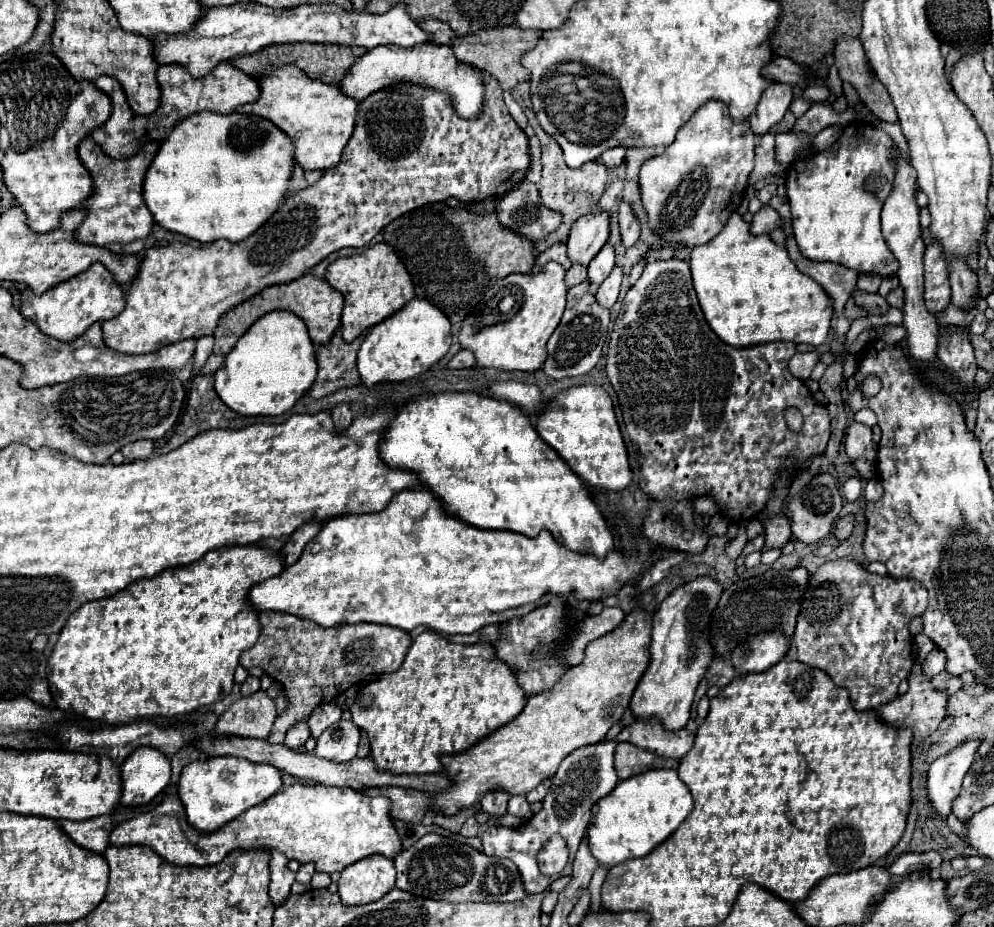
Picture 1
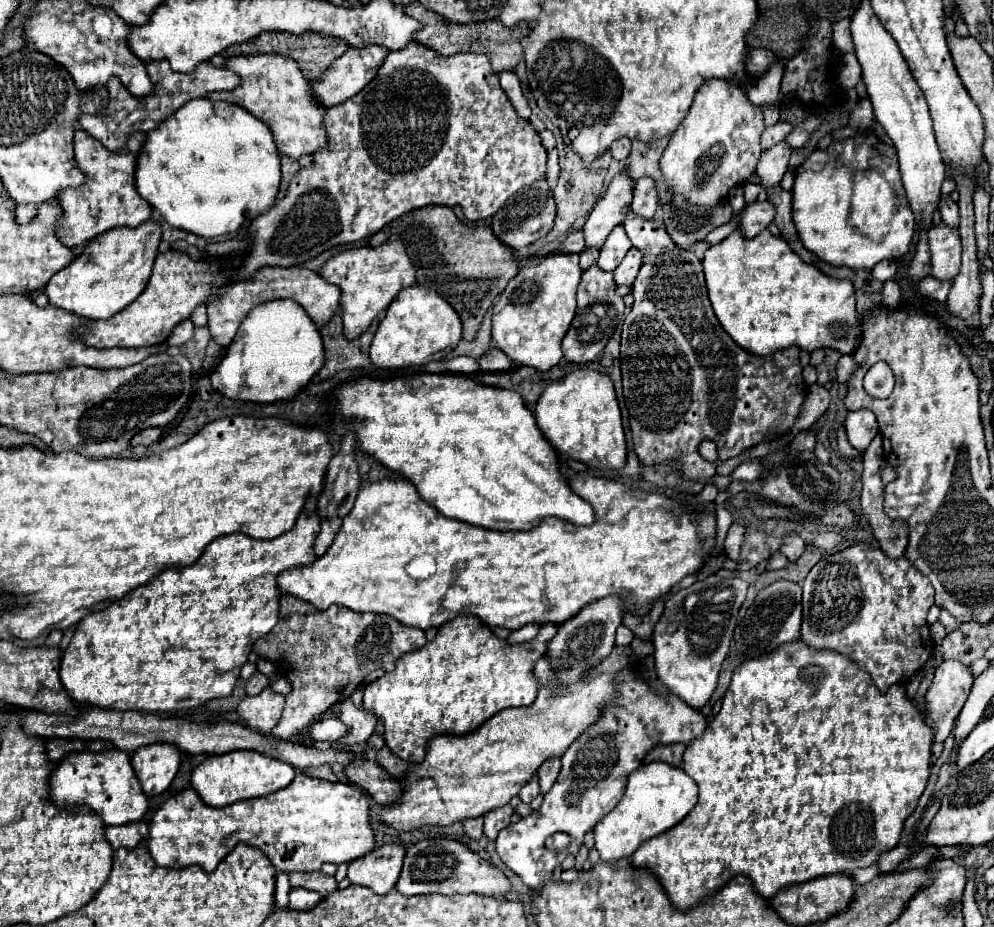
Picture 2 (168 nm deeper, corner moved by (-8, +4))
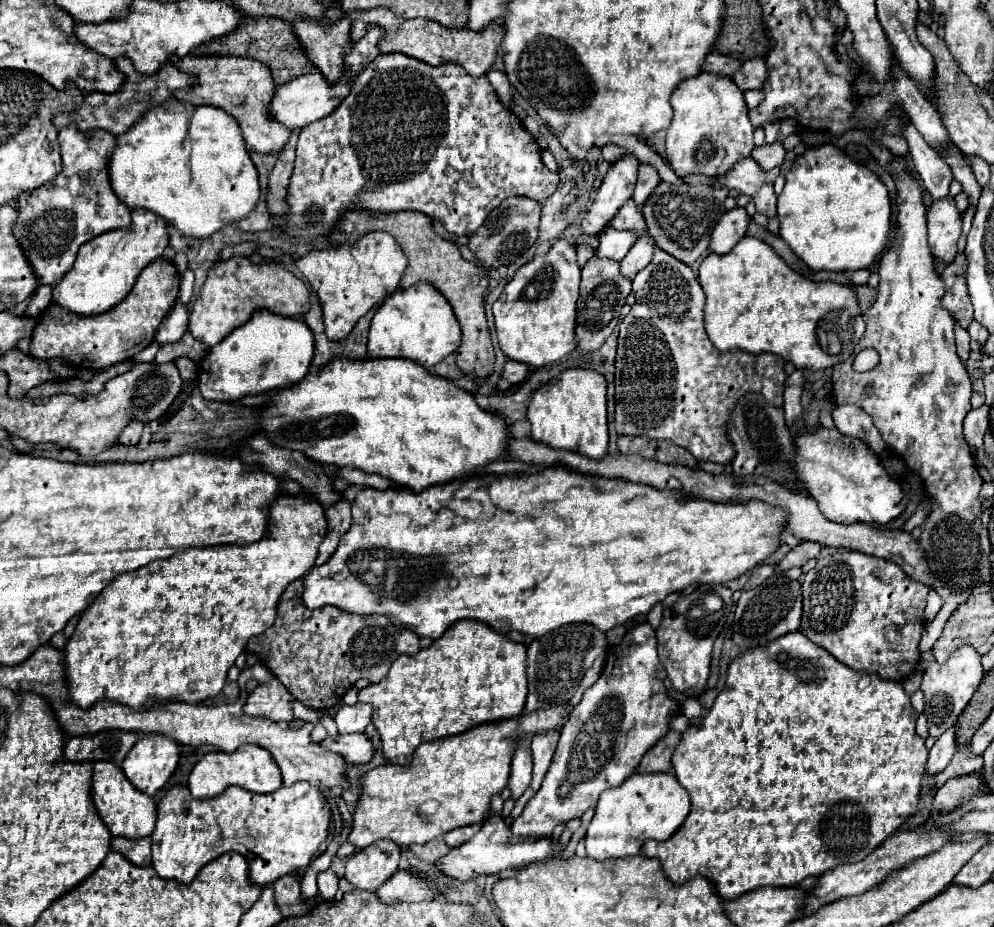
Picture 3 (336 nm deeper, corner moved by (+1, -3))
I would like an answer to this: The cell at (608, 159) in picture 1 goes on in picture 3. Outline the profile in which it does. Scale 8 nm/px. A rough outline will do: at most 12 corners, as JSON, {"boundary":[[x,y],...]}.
{"boundary":[[606,144],[602,148],[602,158],[614,164],[622,150],[616,144]]}

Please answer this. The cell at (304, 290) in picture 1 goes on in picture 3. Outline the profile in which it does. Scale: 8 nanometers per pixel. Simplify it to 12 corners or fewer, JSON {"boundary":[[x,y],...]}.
{"boundary":[[232,256],[208,270],[190,332],[212,348],[260,308],[310,310],[276,264]]}

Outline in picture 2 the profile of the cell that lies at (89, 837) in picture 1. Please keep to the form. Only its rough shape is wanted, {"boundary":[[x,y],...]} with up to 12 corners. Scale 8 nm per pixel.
{"boundary":[[145,821],[107,827],[113,849],[135,849],[149,837]]}

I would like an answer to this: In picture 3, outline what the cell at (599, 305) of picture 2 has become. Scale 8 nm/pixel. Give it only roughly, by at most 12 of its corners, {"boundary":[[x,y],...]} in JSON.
{"boundary":[[590,258],[576,304],[576,350],[602,348],[630,280],[620,264]]}

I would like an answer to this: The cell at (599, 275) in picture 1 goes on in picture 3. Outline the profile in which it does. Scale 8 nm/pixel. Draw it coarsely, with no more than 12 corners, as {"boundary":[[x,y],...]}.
{"boundary":[[604,228],[596,256],[620,262],[634,242],[632,232]]}

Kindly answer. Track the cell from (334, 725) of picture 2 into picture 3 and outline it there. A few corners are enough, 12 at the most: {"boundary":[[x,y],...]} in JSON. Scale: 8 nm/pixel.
{"boundary":[[366,734],[324,738],[324,750],[338,752],[348,764],[374,756]]}

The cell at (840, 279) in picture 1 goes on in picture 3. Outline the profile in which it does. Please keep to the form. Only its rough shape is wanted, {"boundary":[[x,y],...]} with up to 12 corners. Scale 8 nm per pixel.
{"boundary":[[764,184],[754,194],[756,212],[776,216],[776,194],[772,184]]}

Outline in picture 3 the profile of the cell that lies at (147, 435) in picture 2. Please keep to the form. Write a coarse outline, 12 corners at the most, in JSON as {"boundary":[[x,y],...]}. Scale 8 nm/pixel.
{"boundary":[[130,422],[120,434],[118,442],[136,446],[144,424]]}

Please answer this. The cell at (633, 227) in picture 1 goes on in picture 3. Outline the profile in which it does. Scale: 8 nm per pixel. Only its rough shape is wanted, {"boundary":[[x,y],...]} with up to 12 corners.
{"boundary":[[640,164],[632,200],[638,208],[660,182],[658,172]]}

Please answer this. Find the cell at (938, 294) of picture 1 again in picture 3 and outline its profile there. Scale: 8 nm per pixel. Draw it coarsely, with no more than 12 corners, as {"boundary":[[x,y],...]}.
{"boundary":[[954,198],[928,210],[928,244],[936,262],[952,262],[962,234]]}

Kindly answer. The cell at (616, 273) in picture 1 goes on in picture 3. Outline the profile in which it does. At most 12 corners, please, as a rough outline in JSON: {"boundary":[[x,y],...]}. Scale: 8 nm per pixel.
{"boundary":[[650,234],[636,240],[620,260],[620,272],[632,280],[654,250]]}

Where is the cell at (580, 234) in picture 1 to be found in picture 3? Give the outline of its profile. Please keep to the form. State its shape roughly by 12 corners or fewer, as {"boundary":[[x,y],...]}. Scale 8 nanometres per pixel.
{"boundary":[[634,154],[622,156],[596,192],[582,232],[598,236],[632,198]]}

